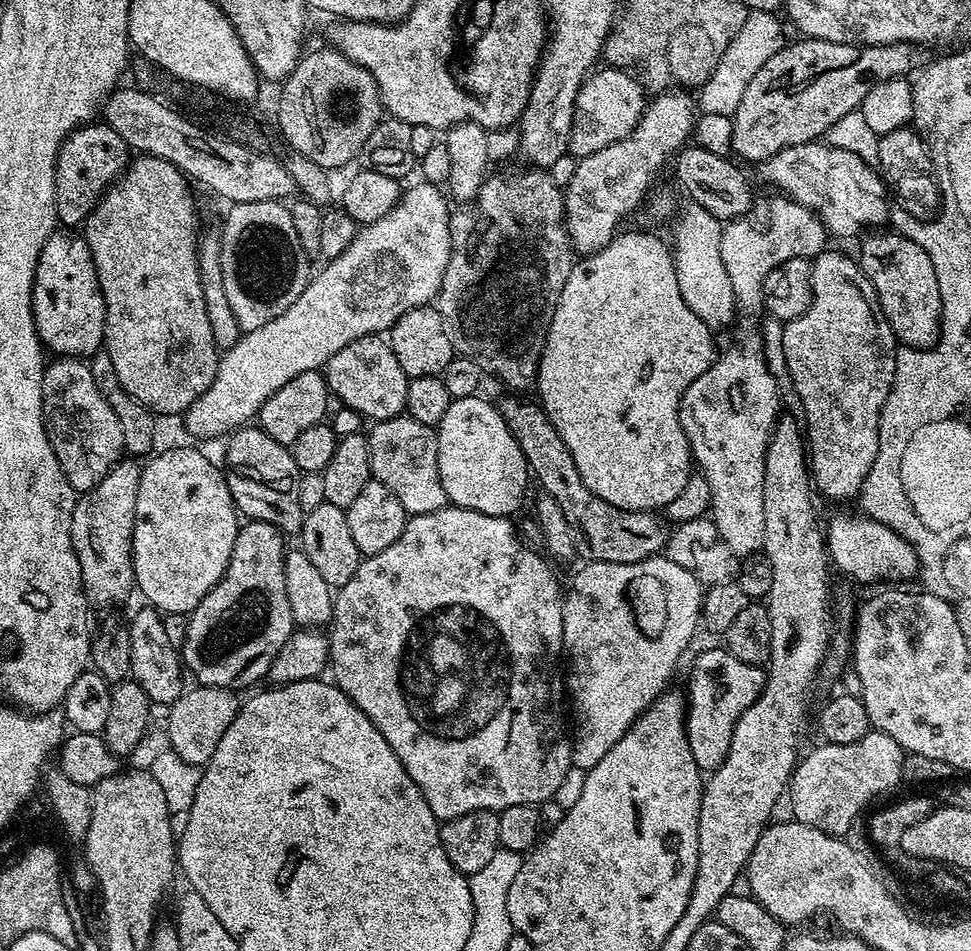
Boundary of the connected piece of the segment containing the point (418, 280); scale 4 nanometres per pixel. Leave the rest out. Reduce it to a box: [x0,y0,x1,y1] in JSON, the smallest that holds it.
[183,183,452,440]

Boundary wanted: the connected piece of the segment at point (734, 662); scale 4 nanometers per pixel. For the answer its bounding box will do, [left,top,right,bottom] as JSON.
[686,647,766,774]

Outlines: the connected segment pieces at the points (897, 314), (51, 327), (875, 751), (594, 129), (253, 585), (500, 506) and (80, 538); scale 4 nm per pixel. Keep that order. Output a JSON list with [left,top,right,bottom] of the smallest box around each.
[[859,230,944,348],[32,235,104,358],[790,730,906,838],[570,66,646,158],[182,520,294,686],[436,396,530,516],[72,459,141,605]]

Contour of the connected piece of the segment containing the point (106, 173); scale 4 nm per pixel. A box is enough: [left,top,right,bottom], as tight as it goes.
[54,122,130,225]

